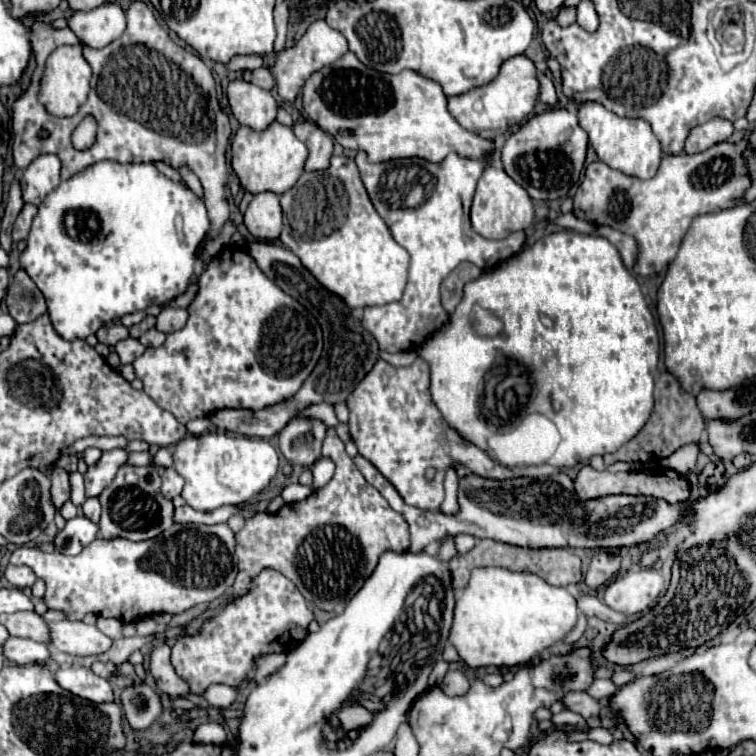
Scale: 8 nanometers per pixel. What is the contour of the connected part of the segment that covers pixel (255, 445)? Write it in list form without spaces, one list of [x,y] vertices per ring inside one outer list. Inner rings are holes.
[[[204,433],[188,435],[174,445],[174,467],[186,479],[182,497],[198,511],[212,511],[222,505],[244,505],[264,491],[278,473],[278,453],[269,439]]]

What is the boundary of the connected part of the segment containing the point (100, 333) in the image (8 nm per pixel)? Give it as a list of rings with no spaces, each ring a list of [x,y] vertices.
[[[122,323],[112,325],[112,327],[102,327],[96,331],[96,337],[104,345],[116,345],[120,339],[128,337],[128,327],[124,327]]]

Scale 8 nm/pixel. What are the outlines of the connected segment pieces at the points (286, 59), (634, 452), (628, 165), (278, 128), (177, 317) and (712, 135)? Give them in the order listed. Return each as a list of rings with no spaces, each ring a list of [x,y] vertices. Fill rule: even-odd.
[[[324,19],[314,21],[308,27],[308,31],[302,35],[302,39],[292,49],[284,49],[284,51],[278,53],[278,59],[276,59],[276,65],[274,65],[274,77],[276,77],[276,85],[278,85],[278,95],[284,101],[292,103],[296,99],[296,95],[300,93],[300,89],[304,85],[304,79],[308,79],[308,75],[312,75],[312,71],[318,71],[320,67],[324,67],[328,63],[334,63],[346,51],[348,51],[348,43],[338,31],[328,27]]]
[[[668,371],[660,373],[660,377],[656,381],[654,397],[656,397],[656,405],[654,405],[654,411],[652,411],[652,417],[648,419],[648,423],[642,427],[642,431],[632,441],[622,445],[614,455],[612,453],[604,455],[606,465],[612,465],[616,461],[644,463],[644,459],[650,459],[650,457],[664,459],[664,457],[672,455],[678,447],[702,439],[706,421],[702,419],[702,415],[696,407],[696,399],[680,387],[680,383],[676,381],[676,377],[672,373],[668,373]]]
[[[594,101],[582,105],[582,109],[578,111],[578,119],[582,129],[588,133],[590,145],[598,153],[598,159],[604,161],[608,167],[640,179],[650,179],[656,175],[662,161],[662,149],[648,121],[618,117],[616,113],[608,111],[604,105]]]
[[[272,121],[264,131],[254,131],[250,127],[240,127],[232,139],[232,169],[238,175],[240,183],[250,193],[272,191],[282,195],[292,189],[304,169],[304,161],[308,157],[306,145],[296,139],[292,127],[286,127],[278,121]]]
[[[166,307],[160,311],[160,315],[156,317],[156,329],[162,333],[174,333],[178,329],[182,329],[188,321],[188,313],[186,309],[180,307]]]
[[[714,117],[710,121],[706,121],[704,125],[698,125],[690,131],[688,139],[686,139],[686,153],[700,153],[700,151],[706,151],[708,147],[716,145],[716,143],[722,143],[722,141],[728,141],[734,133],[734,127],[728,119],[722,119],[722,117]]]

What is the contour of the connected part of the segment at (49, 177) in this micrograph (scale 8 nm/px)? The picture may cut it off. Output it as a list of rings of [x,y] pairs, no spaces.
[[[40,155],[40,159],[34,159],[24,171],[20,185],[24,201],[40,205],[46,195],[60,185],[60,159],[56,155]]]

